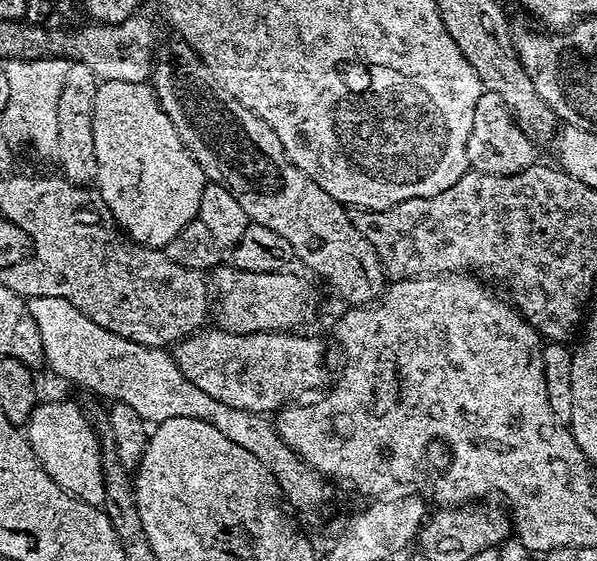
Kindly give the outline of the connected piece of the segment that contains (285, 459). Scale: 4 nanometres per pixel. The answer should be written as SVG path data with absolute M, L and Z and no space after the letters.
M31 298L27 303L28 312L38 324L43 338L45 361L56 375L87 386L107 400L130 405L148 424L176 418L200 419L214 424L230 440L262 460L262 464L276 477L285 501L290 504L313 486L315 475L308 471L304 460L283 441L277 427L273 423L271 425L265 415L230 408L212 398L186 378L165 349L140 345L102 328L65 298Z

